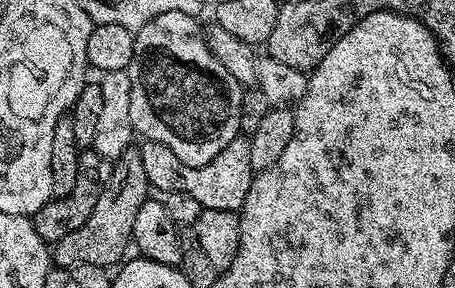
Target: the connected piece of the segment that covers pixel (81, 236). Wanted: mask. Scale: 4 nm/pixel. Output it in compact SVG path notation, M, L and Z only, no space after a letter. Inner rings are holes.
M129 150L121 158L114 160L109 185L105 185L101 197L97 197L97 205L93 205L93 213L89 213L85 225L81 225L81 229L73 229L73 233L68 233L61 237L61 241L53 244L54 266L75 267L79 263L84 263L111 269L122 264L128 254L127 247L129 251L133 243L133 220L137 218L137 212L147 198L149 184L145 177L145 165L141 165L138 150Z

